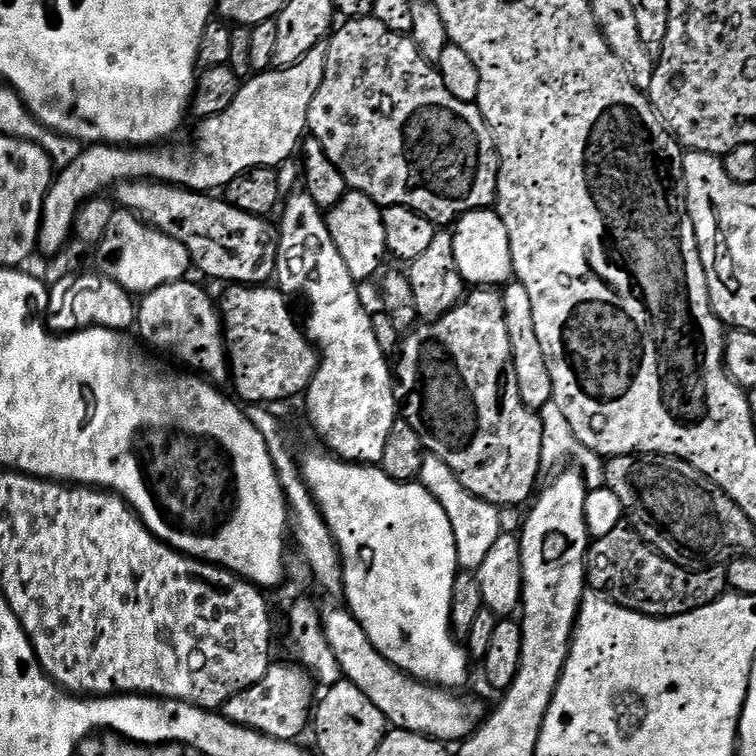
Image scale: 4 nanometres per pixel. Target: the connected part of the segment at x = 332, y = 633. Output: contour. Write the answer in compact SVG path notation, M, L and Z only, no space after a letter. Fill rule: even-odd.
M347 607L332 608L322 616L326 642L330 642L330 650L334 650L334 658L338 658L340 675L348 680L382 714L387 718L392 728L410 730L410 734L422 734L426 738L434 738L449 746L463 742L475 734L476 729L484 723L486 711L480 700L472 696L460 696L459 691L437 688L434 684L425 684L412 676L401 672L372 645L366 630L352 617Z

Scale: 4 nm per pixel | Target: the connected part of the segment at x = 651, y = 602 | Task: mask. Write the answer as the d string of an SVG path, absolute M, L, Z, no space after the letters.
M628 526L606 534L606 538L592 540L588 549L586 580L591 591L601 592L615 604L647 616L685 616L719 600L729 587L727 571L720 566L672 571L676 571L672 561L655 548L648 547L644 539Z

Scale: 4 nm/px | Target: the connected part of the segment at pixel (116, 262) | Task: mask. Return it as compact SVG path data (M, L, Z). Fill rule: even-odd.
M117 210L114 218L110 218L110 226L95 252L100 263L99 271L133 294L153 292L170 282L183 280L189 275L188 268L190 272L193 267L190 254L182 242L145 224L134 213L123 210Z

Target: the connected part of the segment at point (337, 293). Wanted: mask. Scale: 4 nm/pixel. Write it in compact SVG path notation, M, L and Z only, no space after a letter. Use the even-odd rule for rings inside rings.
M297 192L297 196L292 196L289 200L287 197L282 208L284 221L278 224L280 254L276 258L274 280L285 297L304 296L308 303L306 335L318 349L316 373L306 393L308 420L312 423L313 430L320 435L320 440L324 443L321 445L332 455L349 462L376 466L382 458L382 450L386 450L386 438L390 438L390 430L398 419L394 372L389 357L382 346L378 346L378 338L374 338L373 313L364 309L364 300L356 289L359 288L358 281L350 274L350 270L346 270L346 262L342 262L338 246L334 246L334 238L330 238L325 213L314 202L314 198L310 198L308 192Z

